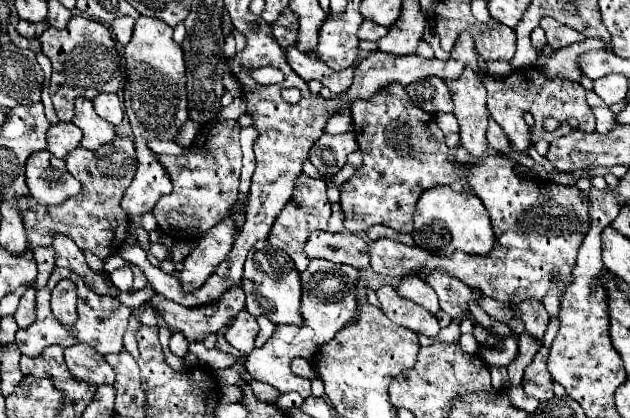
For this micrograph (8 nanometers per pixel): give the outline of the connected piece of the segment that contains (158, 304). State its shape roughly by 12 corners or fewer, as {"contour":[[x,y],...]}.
{"contour":[[243,285],[217,301],[182,307],[163,295],[151,305],[187,341],[203,341],[245,309]]}

